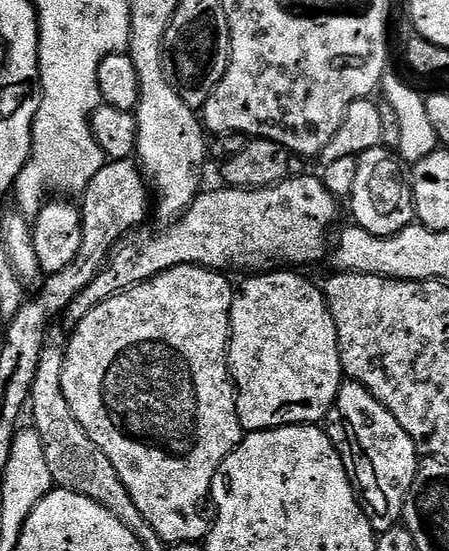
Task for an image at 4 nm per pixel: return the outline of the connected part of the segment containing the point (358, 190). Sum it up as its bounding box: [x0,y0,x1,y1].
[349,148,416,236]

